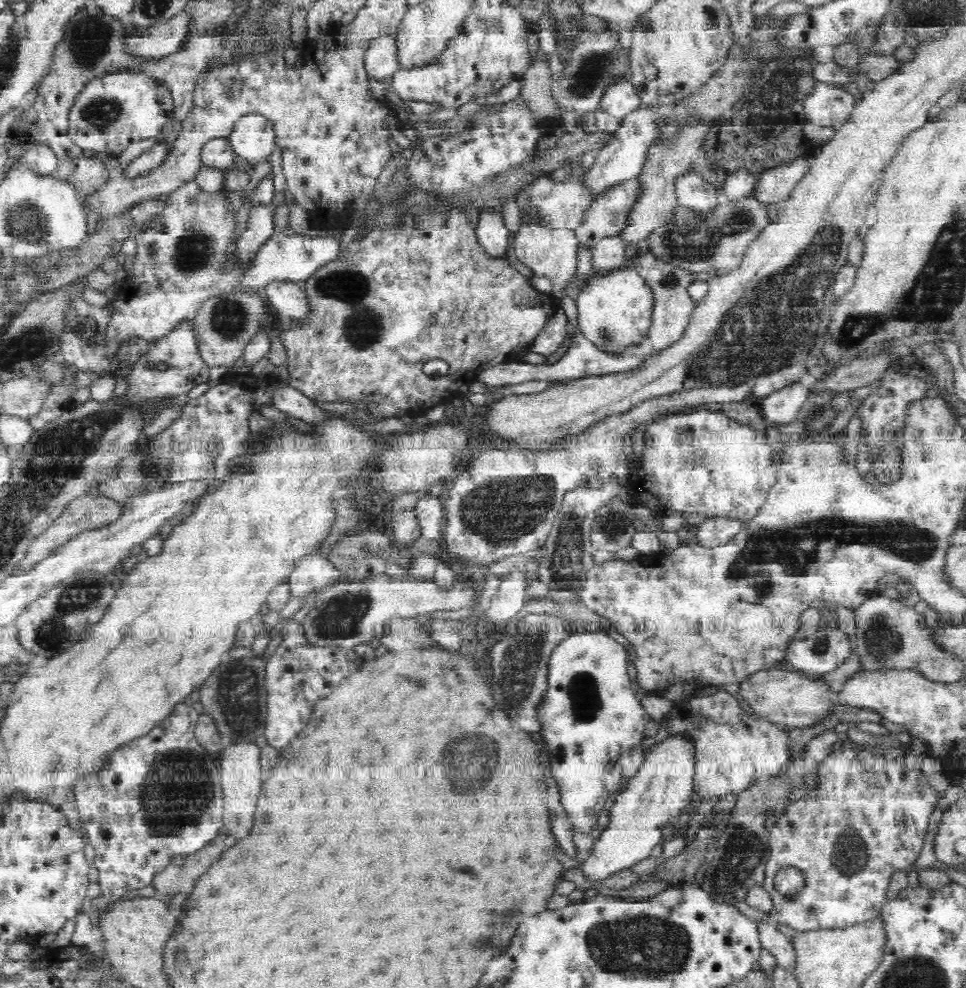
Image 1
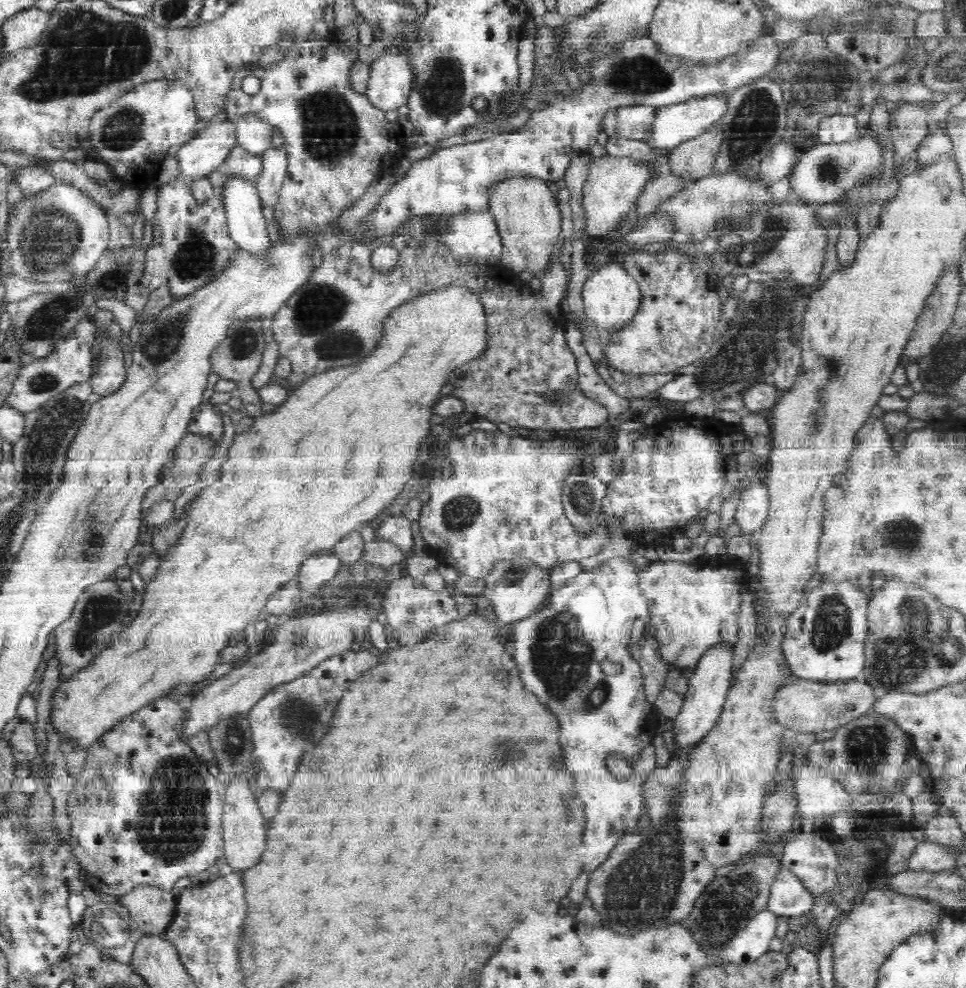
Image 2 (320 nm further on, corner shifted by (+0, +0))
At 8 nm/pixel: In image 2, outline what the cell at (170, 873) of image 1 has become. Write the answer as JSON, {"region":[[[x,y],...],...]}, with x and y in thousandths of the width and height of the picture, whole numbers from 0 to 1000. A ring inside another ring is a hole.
{"region":[[[147,895],[127,905],[123,914],[134,920],[146,943],[171,944],[182,927],[184,908],[172,899]]]}

